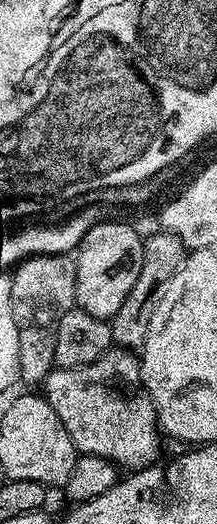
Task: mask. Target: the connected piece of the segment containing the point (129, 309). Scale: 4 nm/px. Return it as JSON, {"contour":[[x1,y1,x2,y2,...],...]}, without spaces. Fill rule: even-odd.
{"contour":[[156,231,144,238,143,267,139,267,139,279,135,279,135,287,127,299,123,299,123,307,115,311,111,319,113,345,130,351,140,350,147,339,147,327,151,327,151,315,155,315,155,307,159,307,159,299,163,297,171,279,175,279,175,271,183,267,187,256,185,245,173,233]]}

